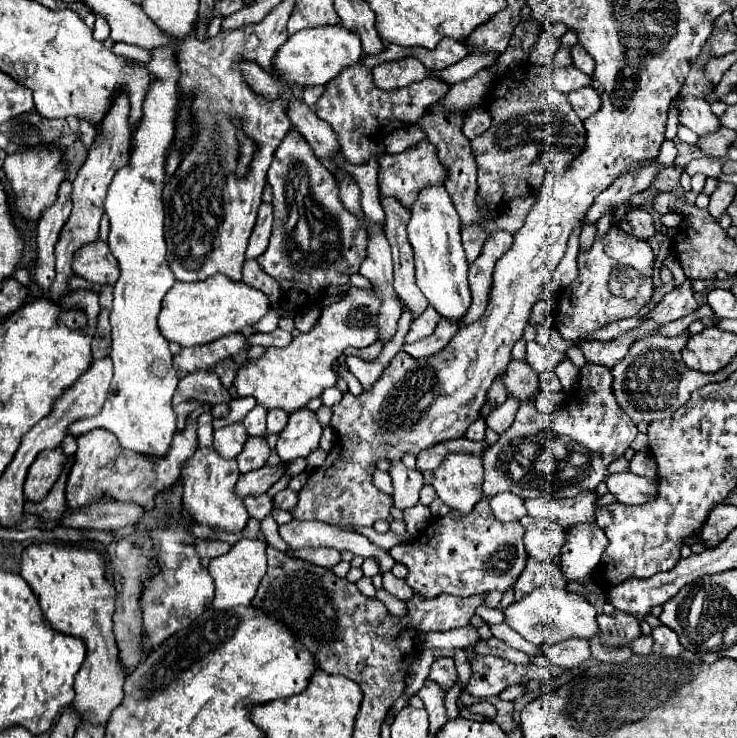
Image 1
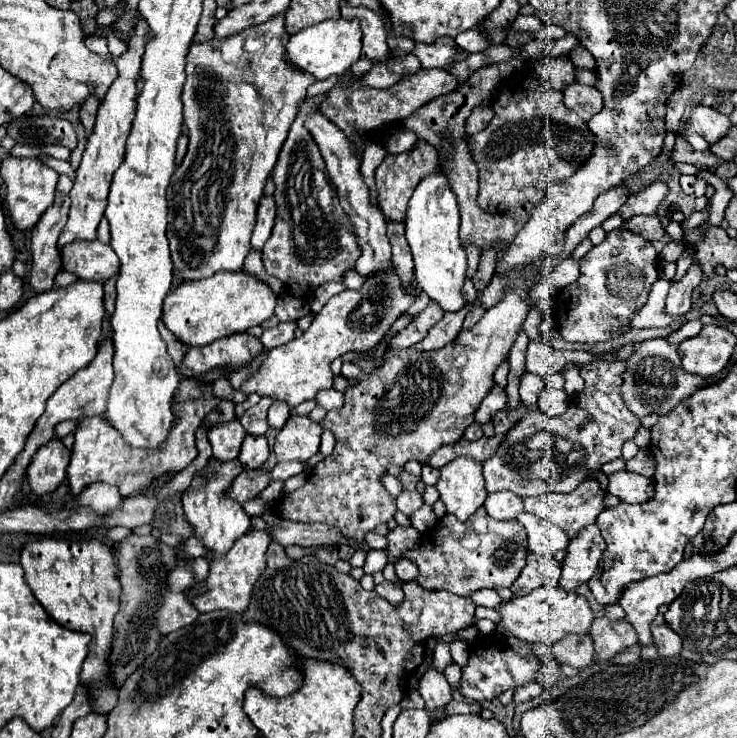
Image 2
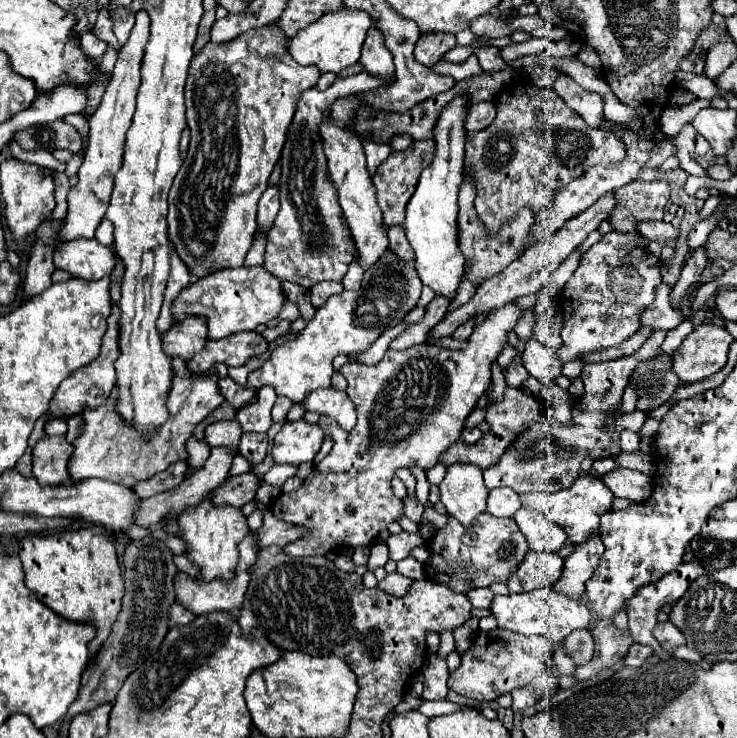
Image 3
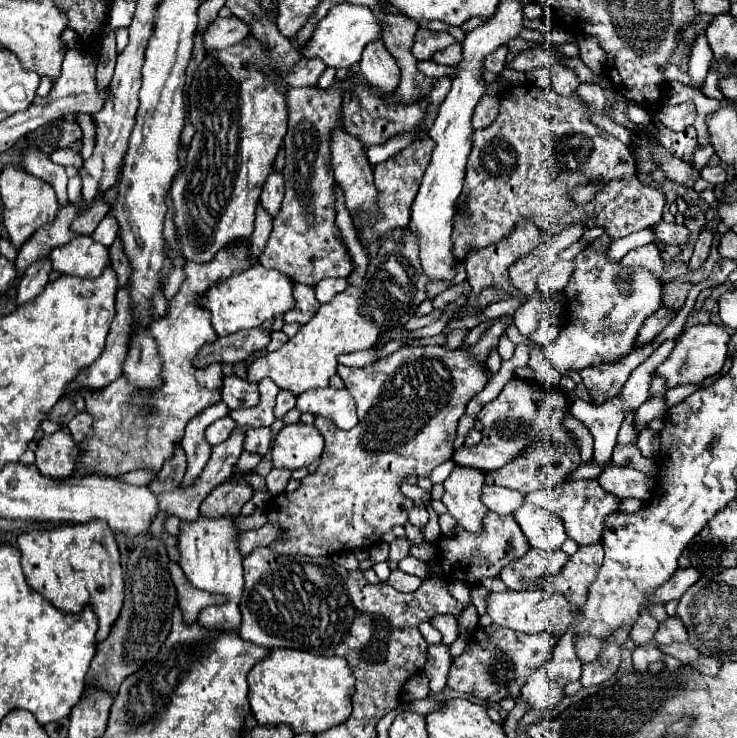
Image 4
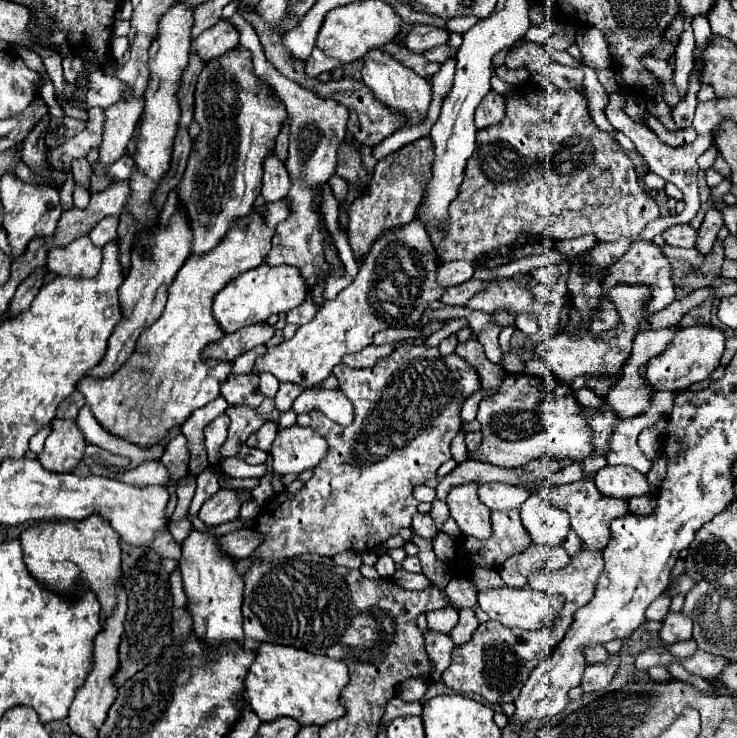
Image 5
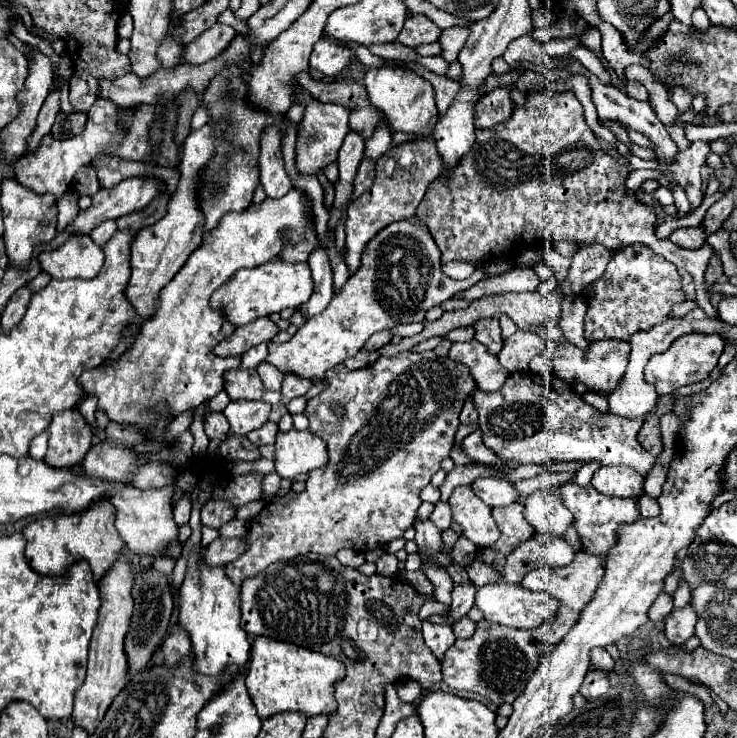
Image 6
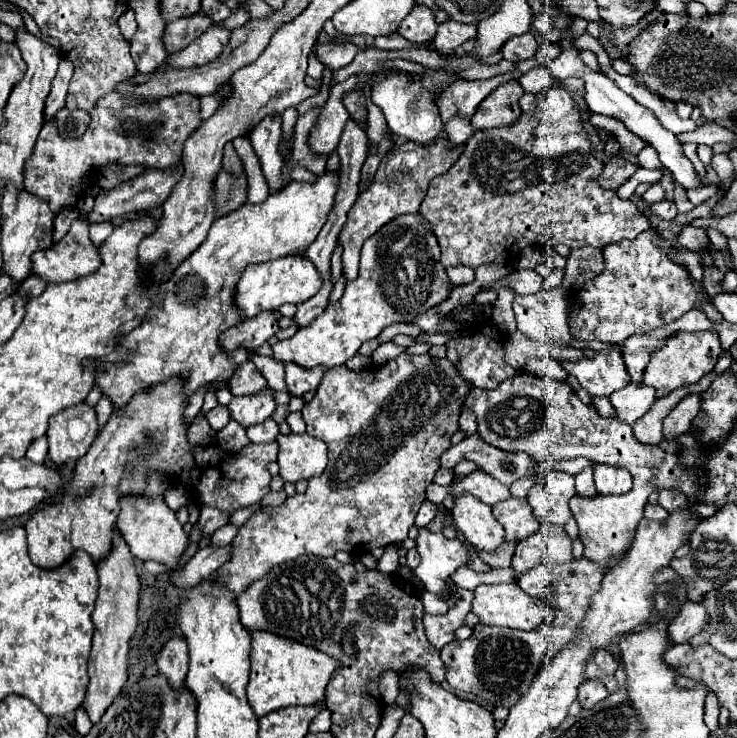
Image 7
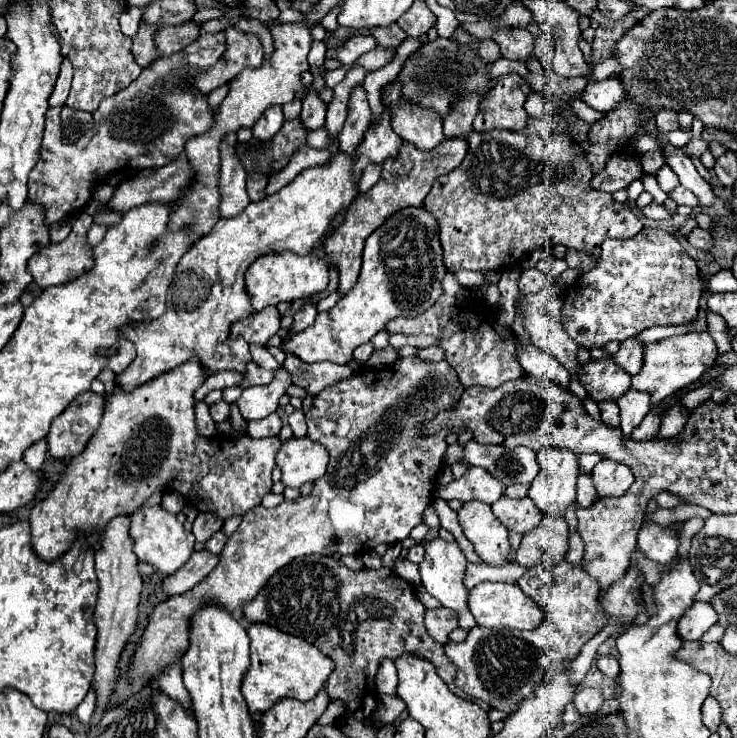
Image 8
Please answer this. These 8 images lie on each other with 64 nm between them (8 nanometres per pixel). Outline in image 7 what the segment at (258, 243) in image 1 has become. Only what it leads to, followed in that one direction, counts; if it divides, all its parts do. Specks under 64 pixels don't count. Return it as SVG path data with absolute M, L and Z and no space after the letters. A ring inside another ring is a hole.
M276 114L264 118L250 132L250 140L252 140L254 152L256 152L258 160L260 160L262 172L264 172L264 176L268 180L270 192L278 192L286 184L284 178L282 178L284 160L278 154L280 138L282 138L282 118L276 116Z

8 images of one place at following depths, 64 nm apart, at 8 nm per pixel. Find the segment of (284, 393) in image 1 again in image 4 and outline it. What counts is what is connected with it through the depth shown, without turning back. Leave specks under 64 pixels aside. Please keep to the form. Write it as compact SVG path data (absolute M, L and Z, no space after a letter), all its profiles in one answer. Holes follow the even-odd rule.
M408 228L400 240L382 236L380 248L362 282L358 286L348 286L330 302L322 304L314 318L304 324L280 350L256 358L248 368L248 380L260 382L268 376L280 388L288 388L296 396L310 388L328 386L328 378L336 372L340 354L372 348L382 332L404 326L414 316L416 308L428 300L428 276L422 270L418 252L418 236Z

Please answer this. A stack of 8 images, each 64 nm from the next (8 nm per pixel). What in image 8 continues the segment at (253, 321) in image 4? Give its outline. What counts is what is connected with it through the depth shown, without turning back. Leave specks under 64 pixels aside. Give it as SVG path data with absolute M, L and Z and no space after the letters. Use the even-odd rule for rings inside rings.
M292 252L264 254L264 256L256 258L246 272L246 286L254 298L252 300L254 310L262 310L266 306L276 306L282 300L292 302L296 298L304 298L304 296L322 292L328 288L328 280L330 280L328 262L316 254L306 254L306 256L292 254Z

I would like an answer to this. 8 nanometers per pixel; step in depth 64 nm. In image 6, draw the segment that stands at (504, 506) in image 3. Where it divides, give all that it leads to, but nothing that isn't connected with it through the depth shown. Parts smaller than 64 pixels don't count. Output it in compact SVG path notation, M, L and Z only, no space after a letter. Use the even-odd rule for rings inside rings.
M478 478L470 484L470 488L474 490L474 494L484 500L488 506L496 508L496 506L508 506L516 500L520 500L518 492L514 490L514 486L510 482L498 480L498 478Z

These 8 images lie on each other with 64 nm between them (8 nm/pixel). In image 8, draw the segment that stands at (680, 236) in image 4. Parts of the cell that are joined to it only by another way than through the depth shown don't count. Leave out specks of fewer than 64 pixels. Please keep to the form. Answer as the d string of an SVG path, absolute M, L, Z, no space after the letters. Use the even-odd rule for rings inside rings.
M694 228L688 236L688 242L698 250L712 250L714 248L712 234L708 230L702 230L702 228Z

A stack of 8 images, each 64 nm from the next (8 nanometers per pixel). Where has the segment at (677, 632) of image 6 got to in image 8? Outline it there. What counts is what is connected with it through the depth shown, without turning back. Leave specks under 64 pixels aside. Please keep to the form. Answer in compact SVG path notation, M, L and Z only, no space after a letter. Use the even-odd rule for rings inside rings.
M694 602L680 618L680 636L684 640L700 640L716 622L718 614L710 602Z

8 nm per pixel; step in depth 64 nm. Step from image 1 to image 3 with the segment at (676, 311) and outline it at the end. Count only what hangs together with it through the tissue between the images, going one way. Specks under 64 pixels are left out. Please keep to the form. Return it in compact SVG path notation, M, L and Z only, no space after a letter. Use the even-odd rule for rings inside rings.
M698 246L698 248L694 250L692 258L684 264L680 280L678 280L676 286L672 288L672 294L670 294L670 298L672 298L672 306L678 306L678 302L680 302L682 296L684 296L684 292L690 290L692 284L698 282L700 274L702 274L704 268L706 268L706 262L708 262L708 258L706 258L706 248L704 248L704 246Z

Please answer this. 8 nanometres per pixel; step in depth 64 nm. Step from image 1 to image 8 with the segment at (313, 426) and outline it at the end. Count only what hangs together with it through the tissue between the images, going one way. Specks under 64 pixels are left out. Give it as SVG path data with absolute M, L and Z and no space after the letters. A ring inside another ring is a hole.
M292 438L282 444L276 464L282 470L282 484L300 488L306 482L316 482L328 466L328 452L322 444L306 438Z

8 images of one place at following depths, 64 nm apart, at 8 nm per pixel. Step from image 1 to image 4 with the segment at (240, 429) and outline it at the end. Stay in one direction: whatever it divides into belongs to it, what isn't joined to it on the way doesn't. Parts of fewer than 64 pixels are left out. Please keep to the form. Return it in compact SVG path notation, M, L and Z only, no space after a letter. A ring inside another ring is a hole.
M224 416L224 418L216 420L216 422L212 422L206 428L206 440L208 440L208 444L210 446L216 446L216 444L224 442L234 428L236 428L236 422L230 416Z

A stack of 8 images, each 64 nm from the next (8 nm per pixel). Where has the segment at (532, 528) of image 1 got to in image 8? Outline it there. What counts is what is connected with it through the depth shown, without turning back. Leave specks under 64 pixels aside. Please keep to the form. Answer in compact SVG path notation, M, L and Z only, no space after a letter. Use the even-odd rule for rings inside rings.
M540 450L540 474L530 484L528 496L546 516L564 516L570 502L576 500L576 482L580 476L578 454L572 450Z

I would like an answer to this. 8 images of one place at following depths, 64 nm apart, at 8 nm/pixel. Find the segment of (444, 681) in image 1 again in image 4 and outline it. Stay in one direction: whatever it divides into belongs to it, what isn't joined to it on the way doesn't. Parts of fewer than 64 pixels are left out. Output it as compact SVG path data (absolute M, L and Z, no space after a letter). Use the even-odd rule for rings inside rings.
M436 615L431 619L430 623L436 630L440 630L444 644L450 646L458 638L458 624L456 624L456 618L454 616Z

